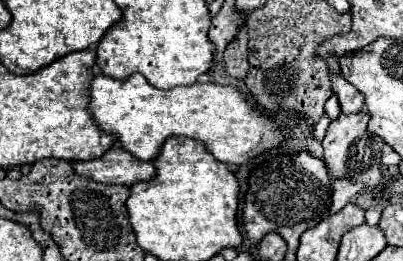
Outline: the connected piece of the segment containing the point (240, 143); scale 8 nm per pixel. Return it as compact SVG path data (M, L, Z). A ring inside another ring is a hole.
M137 73L125 81L97 75L91 81L89 91L89 111L93 113L97 125L107 133L117 135L119 145L141 161L153 161L165 139L173 135L203 141L217 161L231 165L243 165L261 153L279 149L285 139L283 125L261 113L235 87L195 83L163 91L149 85L147 79Z

